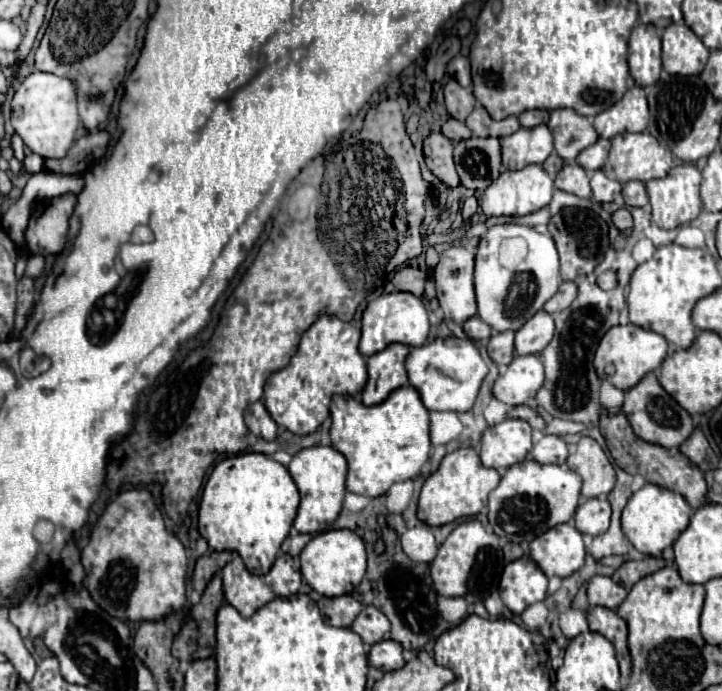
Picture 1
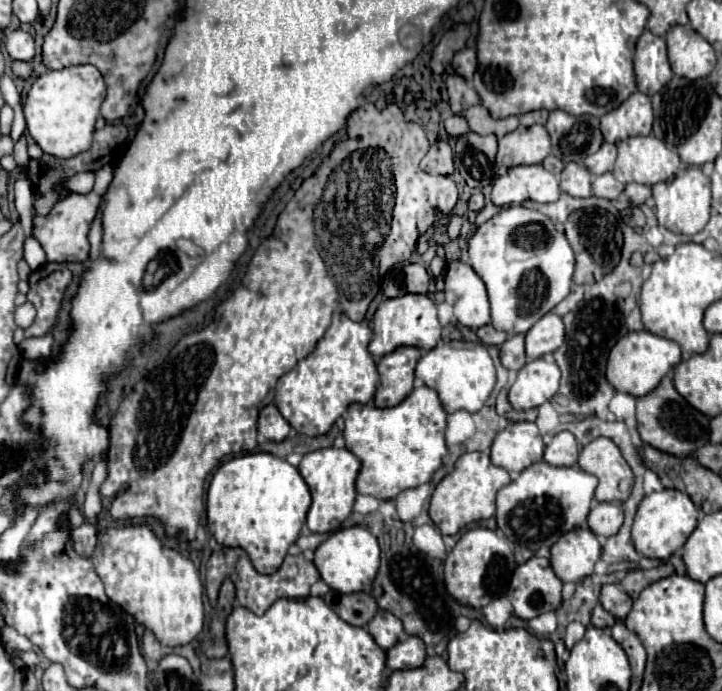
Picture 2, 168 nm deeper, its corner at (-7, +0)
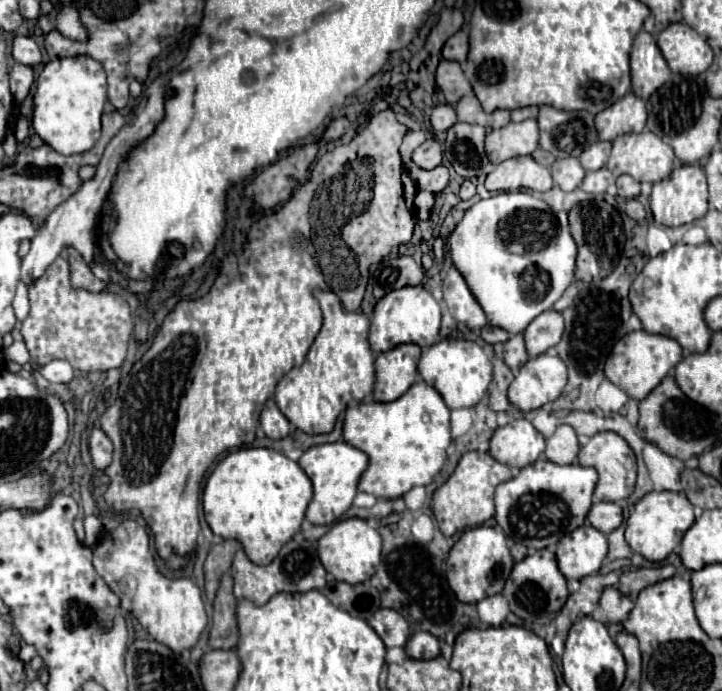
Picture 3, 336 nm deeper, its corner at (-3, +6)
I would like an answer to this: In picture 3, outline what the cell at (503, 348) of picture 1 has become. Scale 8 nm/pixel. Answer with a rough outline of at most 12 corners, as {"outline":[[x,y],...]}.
{"outline":[[523,335],[505,345],[503,361],[517,371],[527,361]]}

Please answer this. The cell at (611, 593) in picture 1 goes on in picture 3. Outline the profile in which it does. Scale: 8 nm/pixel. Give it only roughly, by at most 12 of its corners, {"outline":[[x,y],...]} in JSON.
{"outline":[[605,587],[599,607],[609,623],[623,623],[633,601]]}

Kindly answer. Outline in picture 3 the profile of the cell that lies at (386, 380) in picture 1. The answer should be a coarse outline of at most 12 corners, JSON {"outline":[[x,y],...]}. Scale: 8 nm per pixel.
{"outline":[[403,343],[375,361],[375,401],[415,381],[421,349]]}

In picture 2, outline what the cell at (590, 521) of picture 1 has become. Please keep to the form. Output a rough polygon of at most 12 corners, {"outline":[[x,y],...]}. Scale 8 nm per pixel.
{"outline":[[597,503],[587,523],[595,535],[611,537],[623,525],[617,503]]}

